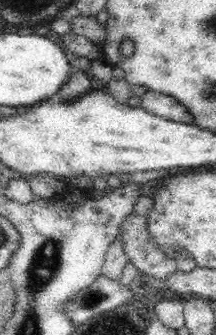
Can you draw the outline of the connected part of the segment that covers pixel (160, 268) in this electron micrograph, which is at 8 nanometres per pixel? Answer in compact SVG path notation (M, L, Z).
M148 193L138 198L132 213L124 217L125 221L119 226L117 238L122 241L122 250L128 263L132 263L137 271L145 273L165 283L166 278L180 272L178 264L162 254L156 244L151 241L146 226L146 215L152 207Z

